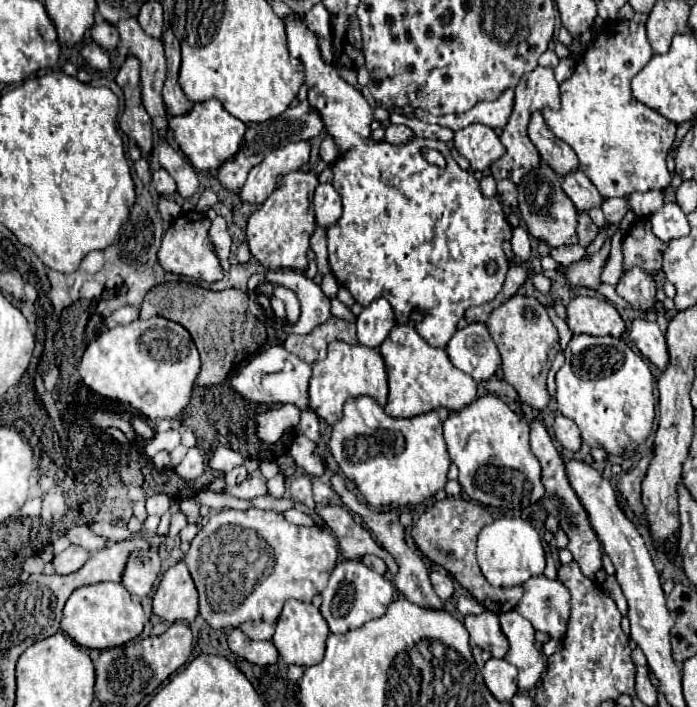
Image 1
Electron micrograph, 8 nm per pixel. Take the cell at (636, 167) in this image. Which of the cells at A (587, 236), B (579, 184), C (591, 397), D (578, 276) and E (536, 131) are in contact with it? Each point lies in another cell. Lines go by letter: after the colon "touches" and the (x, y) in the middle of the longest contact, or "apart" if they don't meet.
A: apart
B: touches (592, 183)
C: apart
D: apart
E: touches (561, 139)

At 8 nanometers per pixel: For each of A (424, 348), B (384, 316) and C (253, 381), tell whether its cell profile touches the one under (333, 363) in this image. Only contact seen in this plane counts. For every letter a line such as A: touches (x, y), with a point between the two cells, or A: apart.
A: touches (386, 375)
B: touches (367, 346)
C: touches (308, 387)

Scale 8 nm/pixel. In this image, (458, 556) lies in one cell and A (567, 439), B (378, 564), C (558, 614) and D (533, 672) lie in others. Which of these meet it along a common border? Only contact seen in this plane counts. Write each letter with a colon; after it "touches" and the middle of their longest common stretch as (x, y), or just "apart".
A: apart
B: apart
C: touches (520, 597)
D: touches (506, 611)

